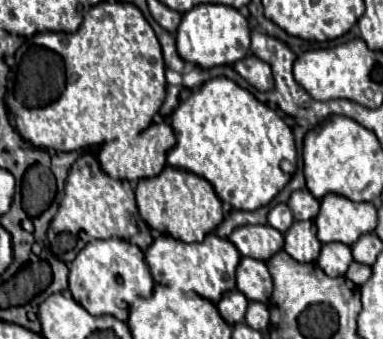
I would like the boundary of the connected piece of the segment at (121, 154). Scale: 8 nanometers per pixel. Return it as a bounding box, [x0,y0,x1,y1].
[99,122,175,184]

